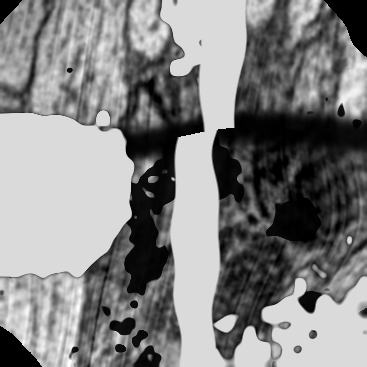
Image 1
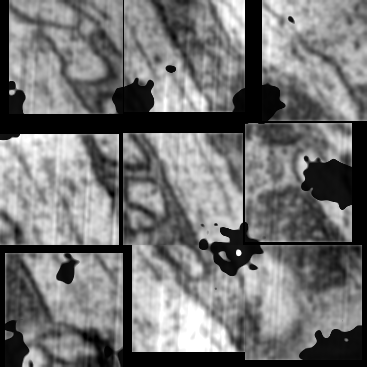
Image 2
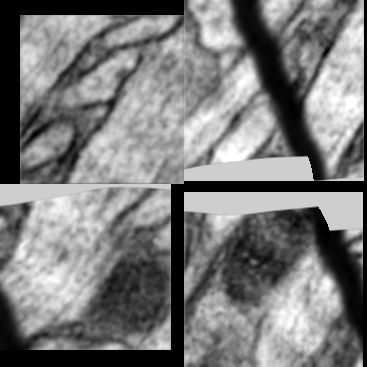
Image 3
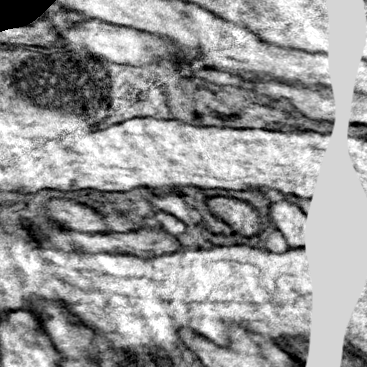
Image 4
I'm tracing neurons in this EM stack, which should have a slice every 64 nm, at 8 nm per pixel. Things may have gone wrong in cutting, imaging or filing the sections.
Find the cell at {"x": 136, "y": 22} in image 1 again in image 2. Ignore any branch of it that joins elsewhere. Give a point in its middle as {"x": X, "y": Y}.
{"x": 81, "y": 65}

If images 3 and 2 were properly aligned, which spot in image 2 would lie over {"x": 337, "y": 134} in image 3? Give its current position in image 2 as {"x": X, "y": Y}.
{"x": 174, "y": 155}

